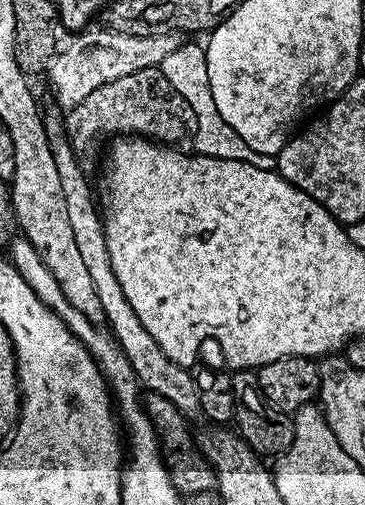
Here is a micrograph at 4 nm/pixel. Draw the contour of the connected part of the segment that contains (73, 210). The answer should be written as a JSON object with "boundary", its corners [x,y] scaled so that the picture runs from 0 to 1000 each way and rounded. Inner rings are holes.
{"boundary":[[[137,228],[123,230],[121,255],[132,263],[137,299],[148,307],[148,331],[159,331],[159,354],[170,360],[170,386],[181,386],[181,418],[192,424],[192,451],[203,455],[214,499],[230,515],[247,554],[258,558],[274,620],[296,634],[293,650],[326,679],[345,711],[356,711],[356,727],[367,727],[367,743],[403,776],[430,778],[466,790],[466,798],[477,798],[477,806],[488,806],[493,818],[545,820],[548,770],[537,764],[537,747],[515,741],[523,737],[507,725],[466,711],[466,703],[455,703],[455,695],[444,695],[444,687],[422,679],[422,663],[411,663],[411,655],[389,648],[389,632],[367,624],[367,608],[345,594],[345,584],[334,576],[334,560],[323,560],[323,545],[312,529],[301,529],[301,497],[290,497],[290,451],[279,422],[258,396],[258,374],[252,382],[238,354],[230,352],[230,335],[219,329],[222,313],[197,297],[197,287],[186,279],[173,238],[162,230],[156,234],[137,232]]]}

